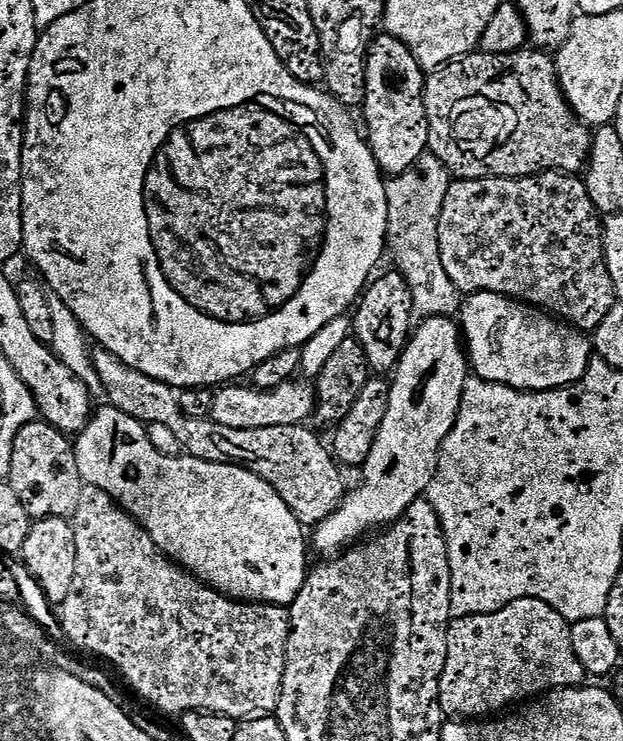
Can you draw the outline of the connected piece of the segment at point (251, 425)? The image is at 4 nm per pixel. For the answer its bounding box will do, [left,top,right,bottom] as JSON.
[212,383,316,430]

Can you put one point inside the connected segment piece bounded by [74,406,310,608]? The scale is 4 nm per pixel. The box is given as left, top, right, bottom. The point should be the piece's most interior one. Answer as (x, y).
(225, 527)

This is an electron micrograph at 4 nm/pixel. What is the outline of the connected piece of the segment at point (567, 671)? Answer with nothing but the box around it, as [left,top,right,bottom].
[438,600,588,722]

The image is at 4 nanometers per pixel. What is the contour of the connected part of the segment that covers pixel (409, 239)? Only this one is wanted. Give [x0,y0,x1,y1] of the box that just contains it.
[386,166,462,322]

